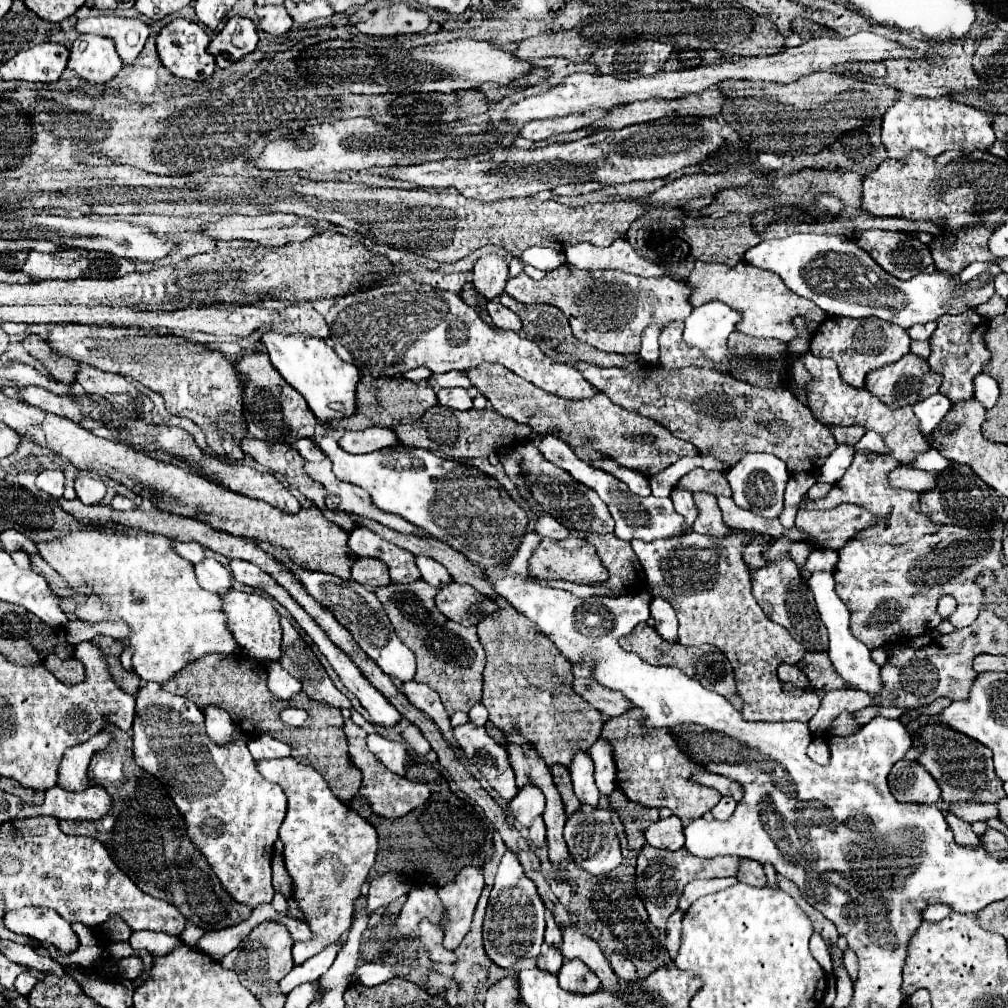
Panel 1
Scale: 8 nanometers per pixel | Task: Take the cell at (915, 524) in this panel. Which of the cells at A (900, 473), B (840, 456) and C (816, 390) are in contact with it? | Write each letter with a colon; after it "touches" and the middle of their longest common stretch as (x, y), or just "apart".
A: touches (894, 486)
B: touches (845, 471)
C: touches (894, 457)

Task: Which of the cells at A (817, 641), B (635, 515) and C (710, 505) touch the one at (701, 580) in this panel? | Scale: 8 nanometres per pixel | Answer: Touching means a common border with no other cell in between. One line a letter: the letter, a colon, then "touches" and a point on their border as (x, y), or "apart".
A: touches (769, 616)
B: touches (658, 539)
C: touches (711, 534)

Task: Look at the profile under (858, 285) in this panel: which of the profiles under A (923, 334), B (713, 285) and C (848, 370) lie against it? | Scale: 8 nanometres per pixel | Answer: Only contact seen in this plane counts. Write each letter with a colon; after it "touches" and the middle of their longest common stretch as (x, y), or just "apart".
A: touches (921, 323)
B: touches (787, 285)
C: touches (869, 316)

